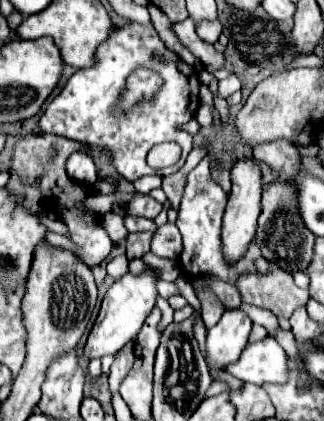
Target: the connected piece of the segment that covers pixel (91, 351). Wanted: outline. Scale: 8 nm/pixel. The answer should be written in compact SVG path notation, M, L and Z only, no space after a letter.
M150 268L148 272L144 272L142 276L132 276L132 274L124 274L120 280L116 280L110 290L106 292L104 300L102 300L102 306L100 306L100 312L98 312L98 318L88 334L88 340L86 340L86 346L84 346L84 356L88 360L94 360L94 358L102 358L106 354L118 354L128 342L132 342L146 316L150 314L150 310L154 308L154 302L156 302L156 272Z

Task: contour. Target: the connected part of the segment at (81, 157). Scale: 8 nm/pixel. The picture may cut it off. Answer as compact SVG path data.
M74 152L74 154L68 158L66 170L68 170L68 176L70 176L72 180L80 182L80 184L92 186L92 184L98 180L94 160L92 160L92 156L86 154L86 152Z

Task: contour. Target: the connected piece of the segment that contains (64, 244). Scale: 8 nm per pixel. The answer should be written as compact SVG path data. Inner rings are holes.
M46 232L44 240L46 240L46 242L50 242L52 246L58 246L58 248L70 248L70 250L74 250L74 244L72 244L66 236L60 236L60 234L54 234L54 232Z

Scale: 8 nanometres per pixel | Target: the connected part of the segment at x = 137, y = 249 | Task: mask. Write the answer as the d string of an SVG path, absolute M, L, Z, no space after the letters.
M152 232L130 234L126 238L126 256L128 256L128 260L142 258L150 250L150 240L152 240Z

